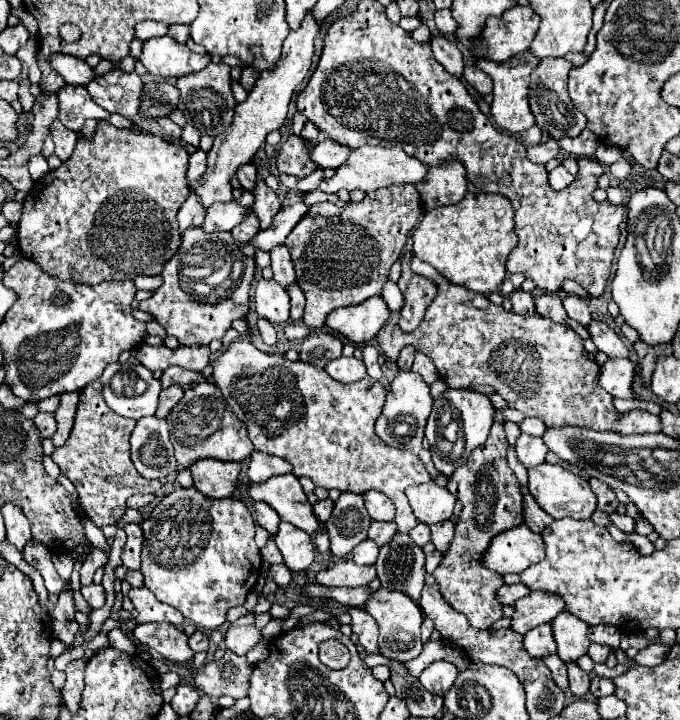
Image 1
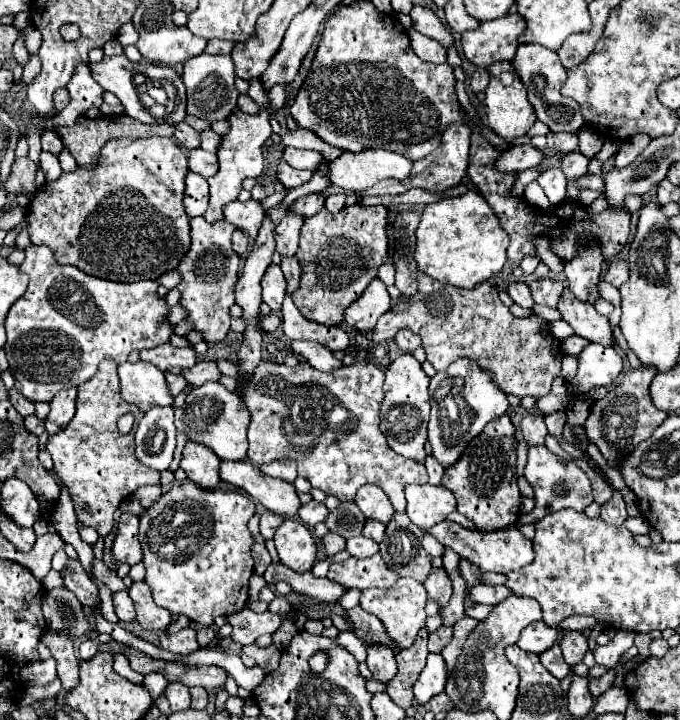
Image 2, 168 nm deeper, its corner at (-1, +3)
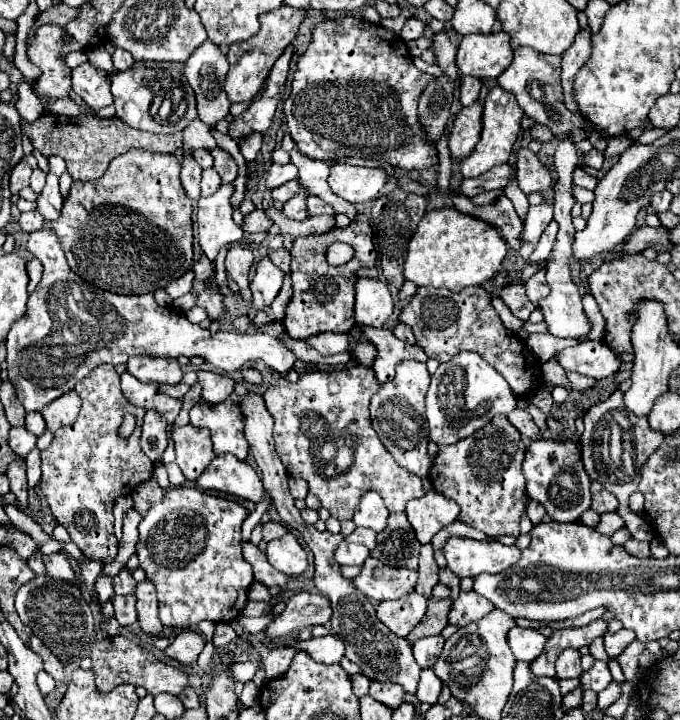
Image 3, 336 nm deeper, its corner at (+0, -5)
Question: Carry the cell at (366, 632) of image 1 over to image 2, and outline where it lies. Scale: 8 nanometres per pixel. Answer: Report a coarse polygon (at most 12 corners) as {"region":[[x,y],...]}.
{"region":[[365,643],[367,667],[377,681],[397,673],[395,653],[385,645]]}

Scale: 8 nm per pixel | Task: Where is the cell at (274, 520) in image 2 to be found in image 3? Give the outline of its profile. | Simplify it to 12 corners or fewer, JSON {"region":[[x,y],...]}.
{"region":[[276,521],[264,523],[264,541],[278,539],[288,527]]}

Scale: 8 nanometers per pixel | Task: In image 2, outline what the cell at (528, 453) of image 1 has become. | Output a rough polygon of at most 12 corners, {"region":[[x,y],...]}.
{"region":[[525,415],[521,433],[527,445],[543,445],[547,427],[541,415]]}

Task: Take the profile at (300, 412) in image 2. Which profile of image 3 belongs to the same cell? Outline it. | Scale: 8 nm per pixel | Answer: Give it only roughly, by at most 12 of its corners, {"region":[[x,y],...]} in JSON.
{"region":[[374,371],[264,393],[288,475],[340,521],[424,495],[372,429]]}

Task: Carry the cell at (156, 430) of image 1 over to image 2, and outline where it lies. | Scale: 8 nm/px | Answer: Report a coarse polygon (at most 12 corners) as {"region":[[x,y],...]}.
{"region":[[173,407],[149,409],[135,431],[135,457],[169,469]]}

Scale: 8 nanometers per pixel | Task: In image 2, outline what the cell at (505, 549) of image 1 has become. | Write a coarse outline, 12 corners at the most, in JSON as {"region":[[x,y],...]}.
{"region":[[453,521],[427,529],[481,571],[509,573],[535,559],[517,527],[479,533]]}

